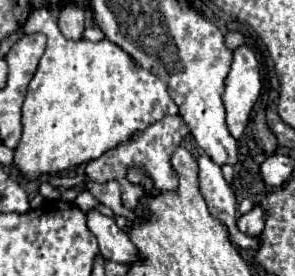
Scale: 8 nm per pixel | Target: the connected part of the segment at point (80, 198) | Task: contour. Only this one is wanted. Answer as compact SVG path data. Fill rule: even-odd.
M83 188L83 192L79 192L77 194L77 198L75 198L75 204L83 210L83 212L89 212L89 210L95 210L97 208L97 200L95 200L95 196L87 190L87 188Z

